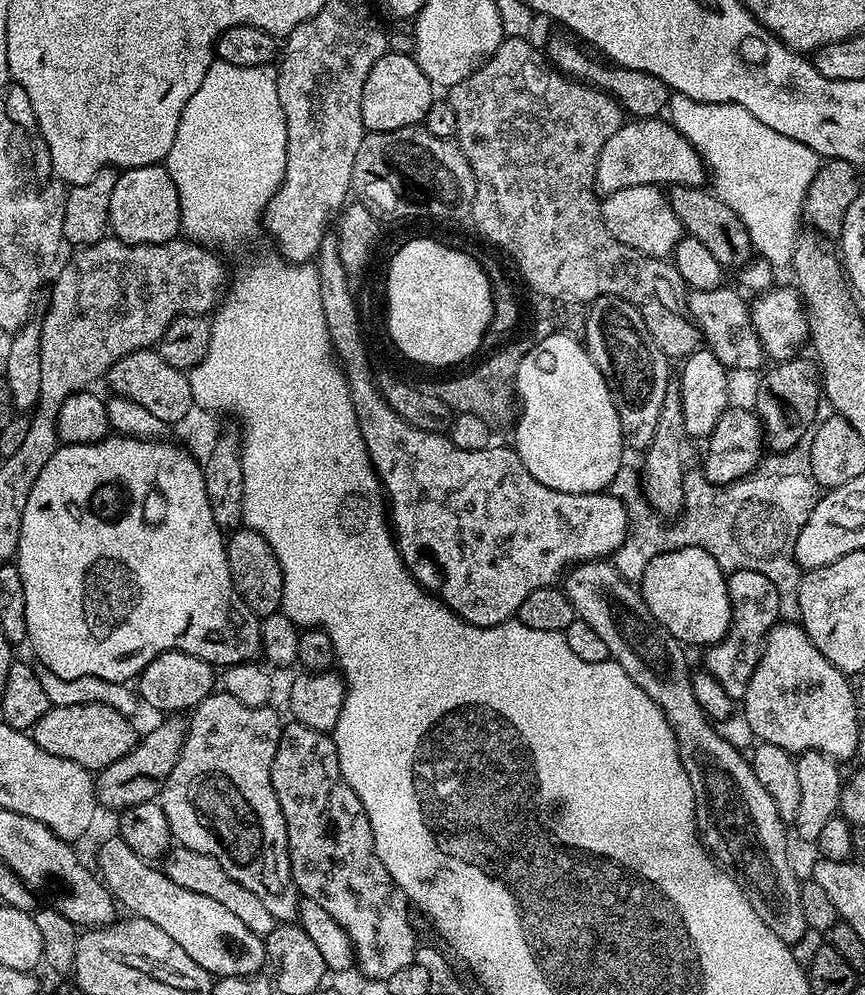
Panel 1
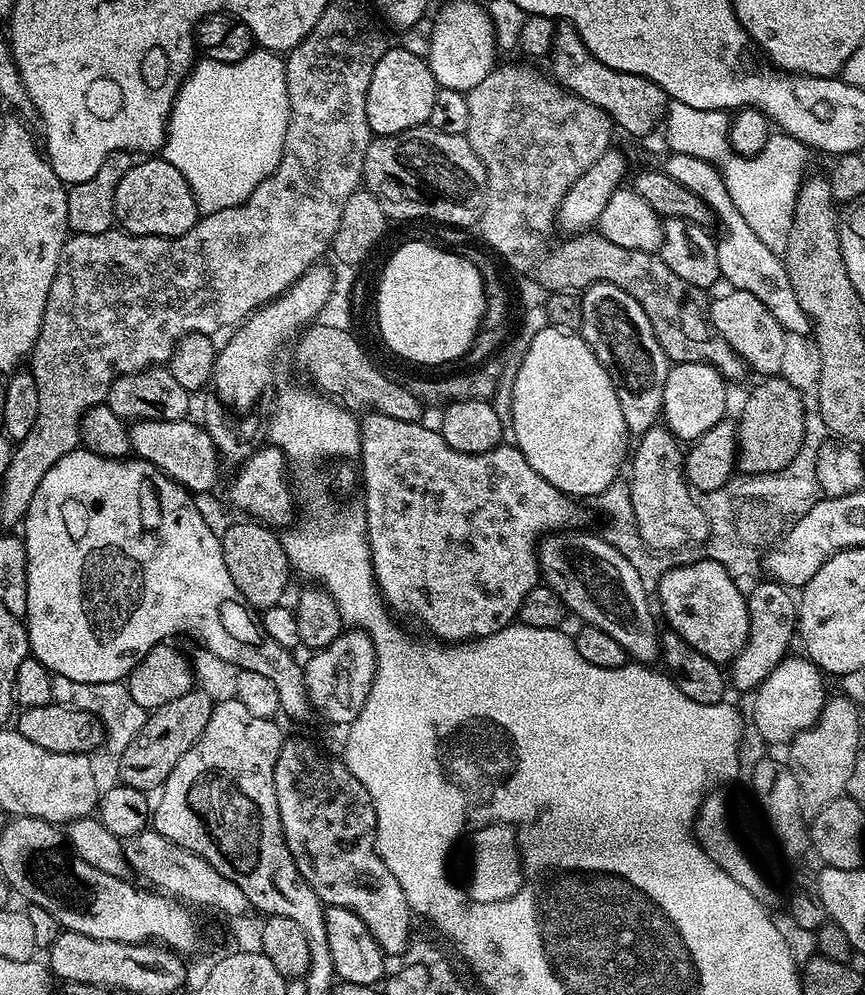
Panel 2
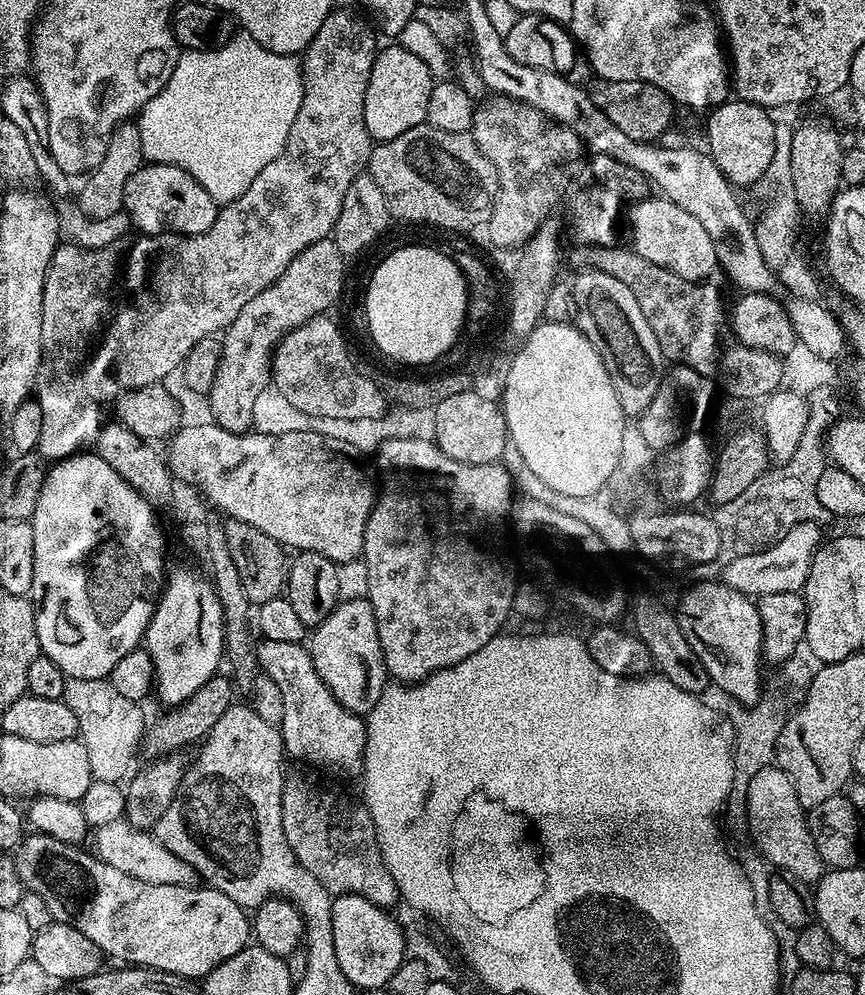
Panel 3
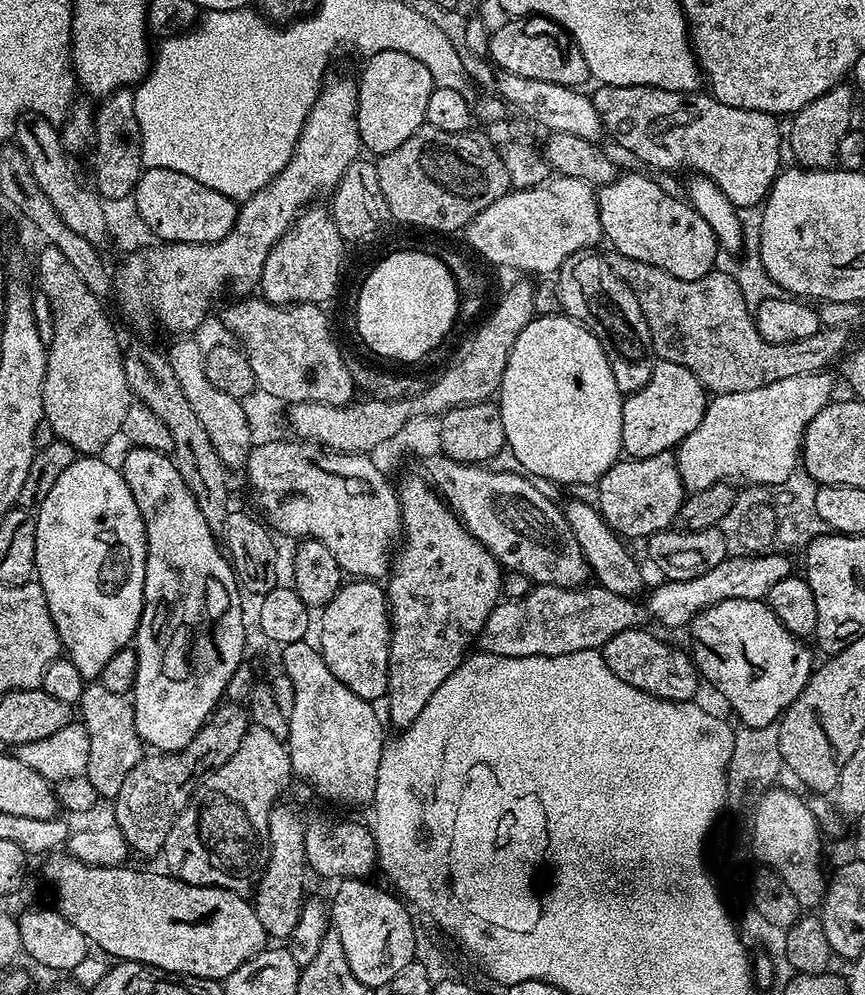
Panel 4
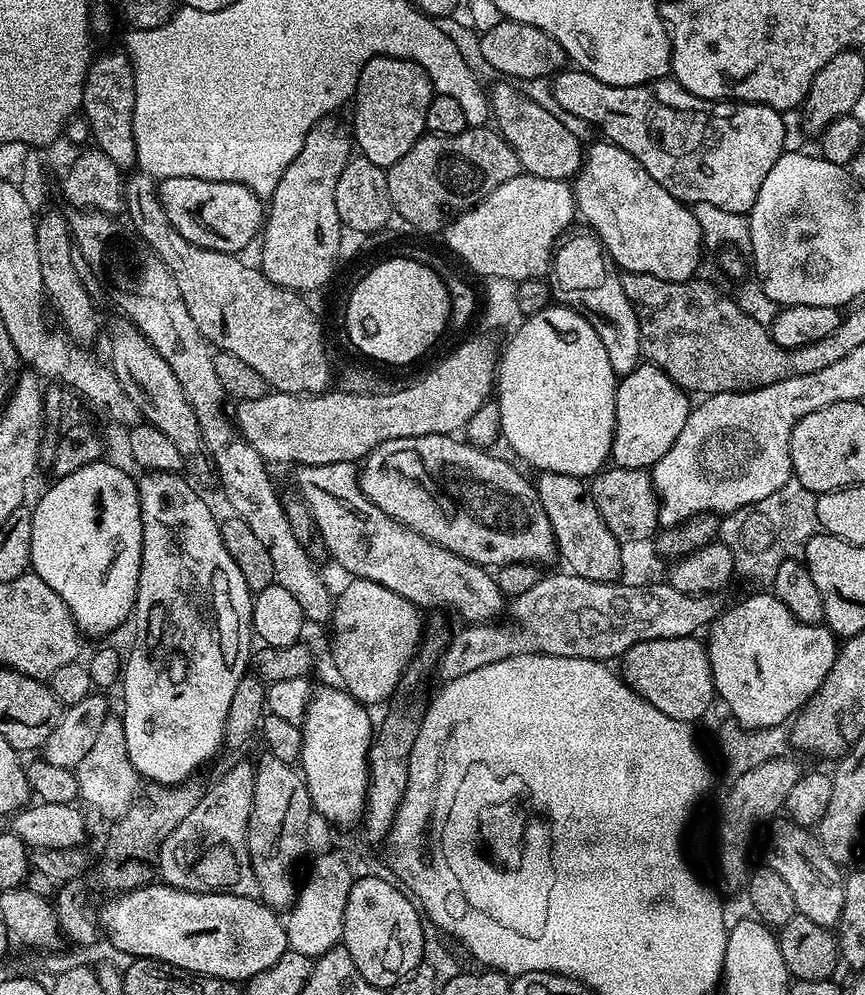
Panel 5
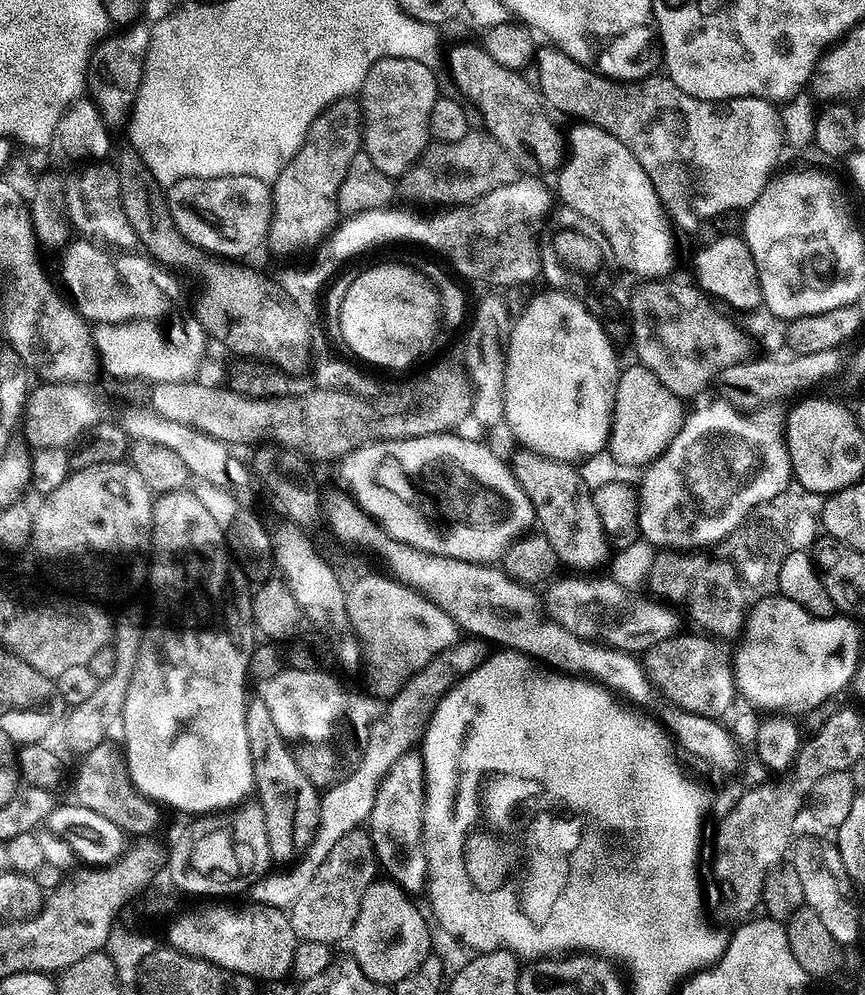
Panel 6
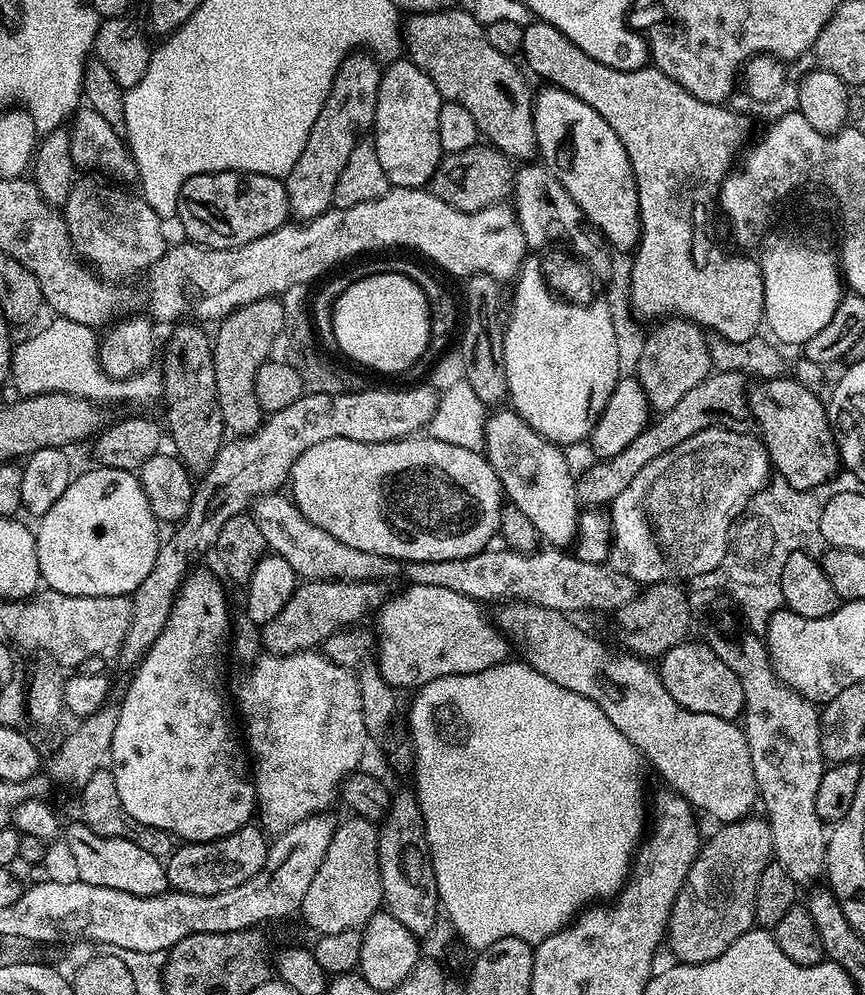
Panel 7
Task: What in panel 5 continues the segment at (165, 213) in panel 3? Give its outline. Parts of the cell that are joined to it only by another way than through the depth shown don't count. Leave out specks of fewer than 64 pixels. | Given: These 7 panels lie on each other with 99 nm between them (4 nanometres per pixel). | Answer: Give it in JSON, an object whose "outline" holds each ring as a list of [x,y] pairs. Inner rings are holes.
{"outline":[[[179,176],[160,180],[158,193],[170,226],[194,246],[240,254],[252,239],[253,243],[261,235],[266,204],[245,184]]]}

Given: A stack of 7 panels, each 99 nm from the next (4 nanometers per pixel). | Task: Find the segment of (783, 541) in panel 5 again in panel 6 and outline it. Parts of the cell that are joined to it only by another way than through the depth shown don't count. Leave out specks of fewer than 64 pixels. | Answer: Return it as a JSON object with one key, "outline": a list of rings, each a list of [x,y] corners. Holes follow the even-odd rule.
{"outline":[[[789,486],[782,490],[770,502],[762,502],[750,513],[742,523],[736,527],[726,547],[729,548],[730,559],[736,566],[736,571],[740,573],[741,580],[744,581],[745,589],[751,590],[756,594],[772,594],[778,589],[778,570],[782,570],[782,562],[786,562],[791,552],[803,552],[811,549],[818,539],[818,533],[821,531],[820,511],[824,505],[825,497],[820,496],[817,492],[811,492],[799,486]]]}

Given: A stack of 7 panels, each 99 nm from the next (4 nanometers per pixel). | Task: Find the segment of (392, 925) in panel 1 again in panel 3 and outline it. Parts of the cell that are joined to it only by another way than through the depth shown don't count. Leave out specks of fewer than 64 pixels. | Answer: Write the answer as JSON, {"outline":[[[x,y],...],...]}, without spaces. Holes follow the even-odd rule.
{"outline":[[[300,772],[285,775],[282,826],[286,842],[290,842],[298,862],[302,862],[333,897],[358,894],[374,902],[374,906],[395,909],[400,894],[394,878],[390,878],[390,870],[384,865],[374,818],[368,805],[357,797],[356,800],[323,784],[316,776],[303,776]]]}

